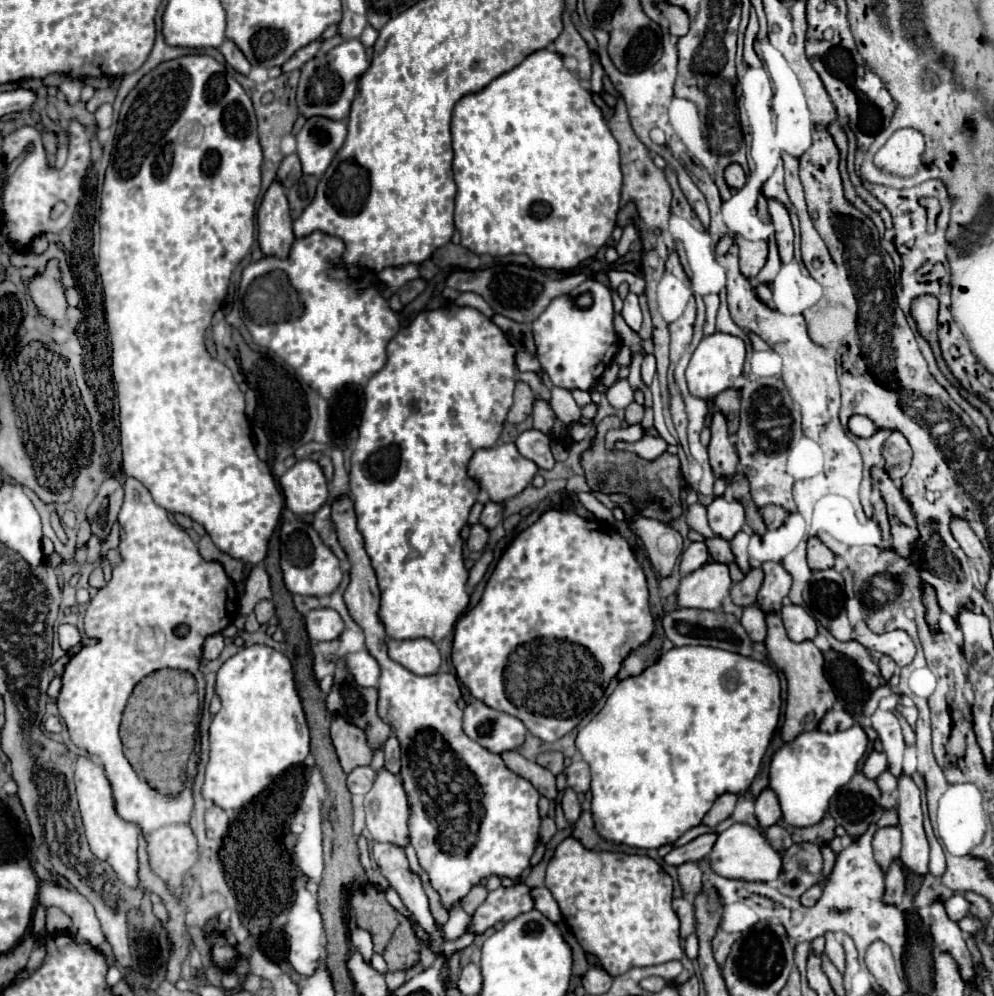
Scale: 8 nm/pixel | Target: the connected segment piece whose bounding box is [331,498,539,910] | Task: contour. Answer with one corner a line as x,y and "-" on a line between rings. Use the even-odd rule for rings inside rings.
341,498
331,508
333,508
331,516
337,528
339,544
343,546
351,562
351,582
345,590
345,604
349,608
351,618
361,626
365,634
367,650
381,666
379,716
387,720
387,724
393,728
401,744
401,778
409,800
409,838
413,848
417,850
421,868
425,868
431,886
441,896
441,904
447,910
451,910
483,878
491,874
503,876
503,870
515,870
515,878
525,872
535,852
535,840
539,836
539,814
537,814
539,792
533,788
529,780
523,780
521,776
511,772
501,760
501,756
487,752
487,748
467,738
467,734
461,728
463,710
457,704
457,700
461,698
459,680
453,674
419,676
387,656
387,634
379,618
381,592
377,588
375,570
365,552
363,536
357,530
353,502
349,498

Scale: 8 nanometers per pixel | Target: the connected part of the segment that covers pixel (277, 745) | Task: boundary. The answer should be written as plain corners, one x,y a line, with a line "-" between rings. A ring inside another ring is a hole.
247,646
231,656
217,672
215,692
221,698
221,710
209,728
209,766
205,770
203,796
223,810
241,810
257,794
291,766
309,756
309,726
296,689
292,663
285,654
269,646

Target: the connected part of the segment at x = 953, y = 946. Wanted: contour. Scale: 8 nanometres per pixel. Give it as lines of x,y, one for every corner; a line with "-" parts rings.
935,900
929,906
931,910
931,938
935,942
935,946
941,952
951,952
951,956
955,956
955,960
959,960
959,968
963,968
963,978
971,980
975,976
973,970
973,958
965,946
965,938
961,928
957,926
957,922
953,922
943,906
943,900

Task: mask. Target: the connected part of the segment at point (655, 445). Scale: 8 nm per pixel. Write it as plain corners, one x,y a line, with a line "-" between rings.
649,432
643,434
643,438
635,444
629,444
629,442
617,442
617,448
621,450
631,450
635,454
639,454
641,458
645,460
655,460
657,456
661,456
665,450
667,450
667,442
659,436
651,436

